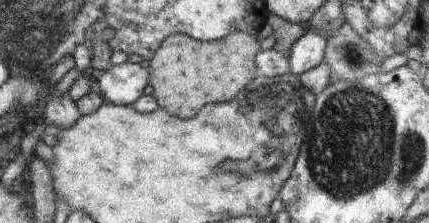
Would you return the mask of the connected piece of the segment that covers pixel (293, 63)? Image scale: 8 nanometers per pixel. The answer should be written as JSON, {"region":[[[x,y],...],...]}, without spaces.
{"region":[[[309,29],[290,50],[291,56],[288,59],[290,72],[301,75],[324,62],[326,39],[323,38],[322,32]]]}

